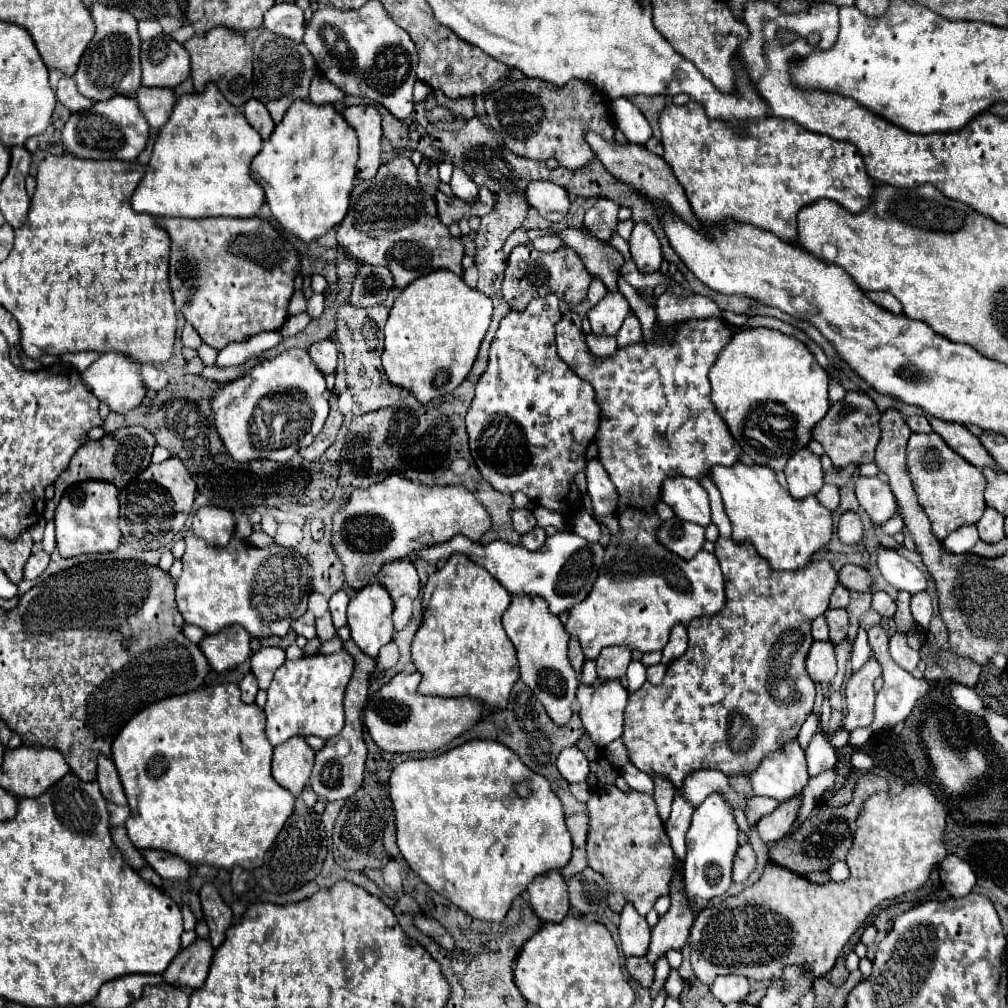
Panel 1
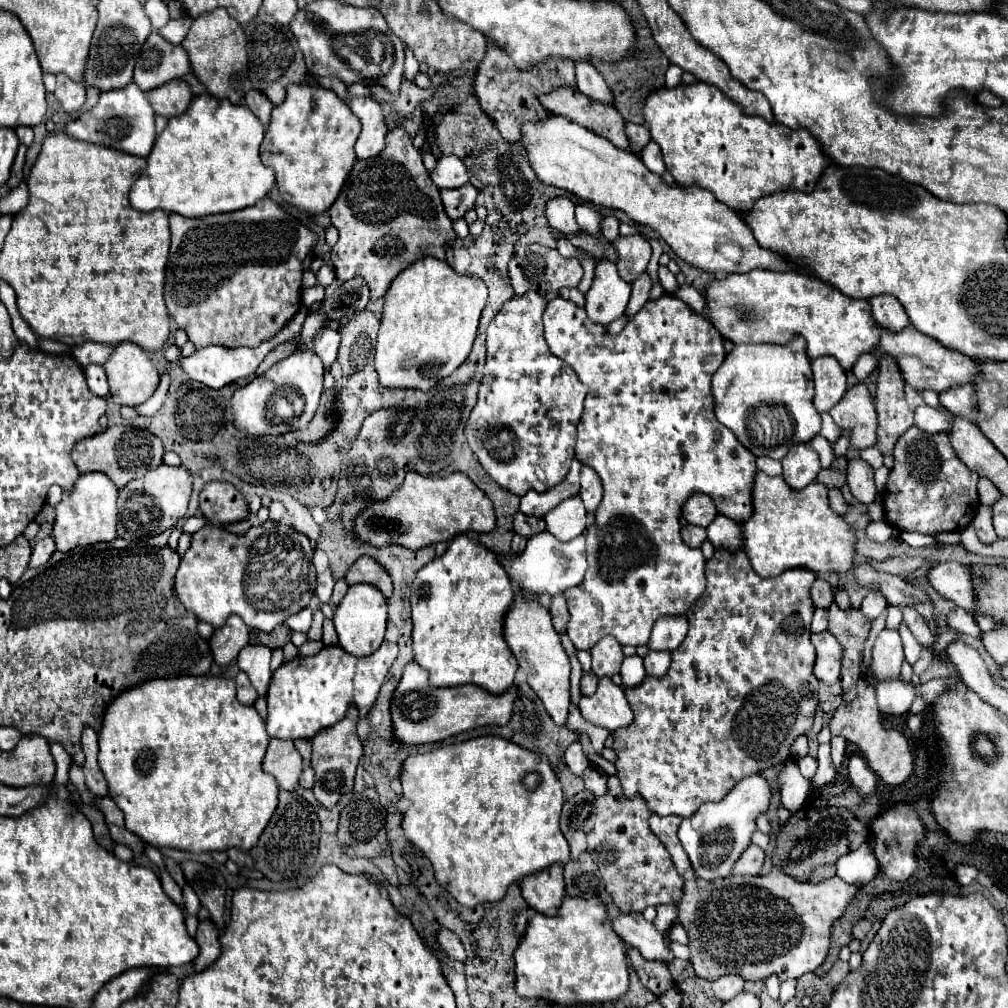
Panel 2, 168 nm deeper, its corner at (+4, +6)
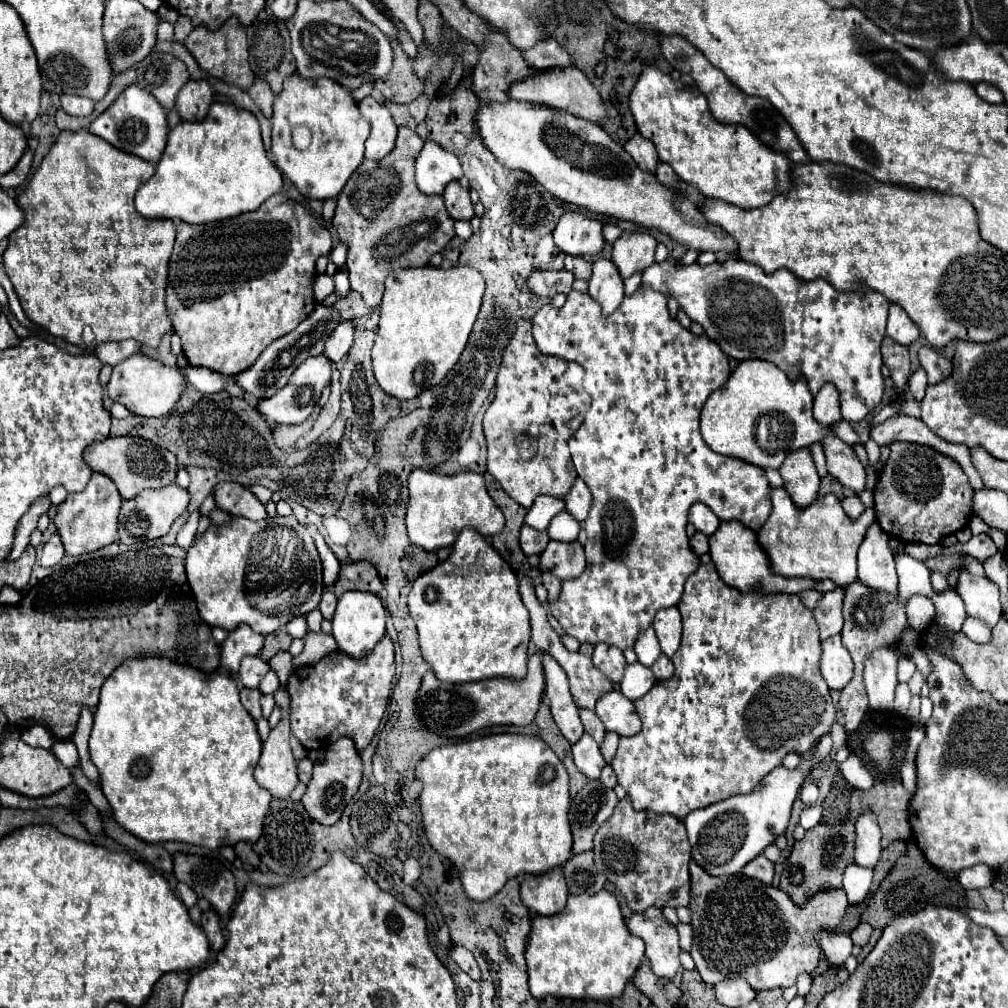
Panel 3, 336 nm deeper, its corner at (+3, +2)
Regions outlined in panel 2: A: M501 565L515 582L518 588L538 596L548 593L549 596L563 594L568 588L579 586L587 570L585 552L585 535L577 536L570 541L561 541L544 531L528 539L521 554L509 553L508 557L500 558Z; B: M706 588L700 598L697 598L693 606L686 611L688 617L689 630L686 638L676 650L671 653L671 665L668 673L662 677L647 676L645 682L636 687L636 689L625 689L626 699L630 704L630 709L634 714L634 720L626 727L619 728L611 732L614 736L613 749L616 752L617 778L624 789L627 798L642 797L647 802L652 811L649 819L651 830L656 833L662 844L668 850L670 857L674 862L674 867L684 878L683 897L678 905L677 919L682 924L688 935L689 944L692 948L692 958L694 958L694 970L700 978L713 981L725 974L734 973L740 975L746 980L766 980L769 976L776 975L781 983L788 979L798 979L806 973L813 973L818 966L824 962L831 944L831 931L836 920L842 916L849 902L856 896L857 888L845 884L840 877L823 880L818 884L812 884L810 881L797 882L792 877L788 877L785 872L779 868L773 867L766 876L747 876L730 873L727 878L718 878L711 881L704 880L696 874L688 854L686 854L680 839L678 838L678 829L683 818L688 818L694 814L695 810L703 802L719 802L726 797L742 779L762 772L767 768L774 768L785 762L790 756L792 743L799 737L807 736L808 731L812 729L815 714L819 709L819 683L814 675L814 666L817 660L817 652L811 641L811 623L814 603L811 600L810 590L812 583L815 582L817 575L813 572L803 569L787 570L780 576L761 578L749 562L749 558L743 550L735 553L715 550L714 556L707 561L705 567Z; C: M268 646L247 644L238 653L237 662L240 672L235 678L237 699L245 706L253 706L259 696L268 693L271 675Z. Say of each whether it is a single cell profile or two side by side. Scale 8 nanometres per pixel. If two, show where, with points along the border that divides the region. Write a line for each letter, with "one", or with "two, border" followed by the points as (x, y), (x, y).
A: one
B: two, border (653, 813), (660, 815), (673, 814), (682, 818)
C: two, border (241, 671), (245, 673), (250, 684), (259, 695)

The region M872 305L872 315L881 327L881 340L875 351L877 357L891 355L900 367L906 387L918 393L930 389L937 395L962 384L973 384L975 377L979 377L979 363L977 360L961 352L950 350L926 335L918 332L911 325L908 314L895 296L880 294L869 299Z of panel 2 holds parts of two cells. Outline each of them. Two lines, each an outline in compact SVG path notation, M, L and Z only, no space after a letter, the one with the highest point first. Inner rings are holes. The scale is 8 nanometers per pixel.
M880 294L873 296L869 301L872 305L872 315L881 329L896 334L910 327L908 314L895 296Z
M912 325L896 334L881 329L881 340L874 354L877 357L891 355L896 359L906 387L914 389L918 393L930 389L930 391L939 395L940 392L949 390L949 388L962 384L973 384L975 377L979 377L979 363L977 360L942 346L934 338L929 338L918 332Z

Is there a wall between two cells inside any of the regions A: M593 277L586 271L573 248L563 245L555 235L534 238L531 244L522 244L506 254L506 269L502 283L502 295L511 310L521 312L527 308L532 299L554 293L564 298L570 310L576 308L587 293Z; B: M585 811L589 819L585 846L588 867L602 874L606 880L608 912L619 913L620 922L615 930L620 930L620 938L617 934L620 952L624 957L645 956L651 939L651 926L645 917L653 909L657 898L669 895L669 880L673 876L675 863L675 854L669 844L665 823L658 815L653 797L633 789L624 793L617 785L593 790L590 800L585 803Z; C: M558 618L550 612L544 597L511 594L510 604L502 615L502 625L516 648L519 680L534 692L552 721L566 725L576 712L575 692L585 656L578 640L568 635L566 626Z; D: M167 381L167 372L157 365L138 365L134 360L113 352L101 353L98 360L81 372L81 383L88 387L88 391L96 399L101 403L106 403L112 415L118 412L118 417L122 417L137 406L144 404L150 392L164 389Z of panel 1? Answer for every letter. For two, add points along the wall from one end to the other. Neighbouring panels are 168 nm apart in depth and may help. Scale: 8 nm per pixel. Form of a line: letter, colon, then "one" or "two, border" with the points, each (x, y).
A: two, border (530, 245), (543, 251), (553, 251), (558, 246), (563, 245)
B: two, border (619, 913), (629, 903), (645, 916)
C: two, border (570, 637), (568, 640), (568, 660), (577, 674)
D: two, border (139, 365), (141, 379), (149, 392)

